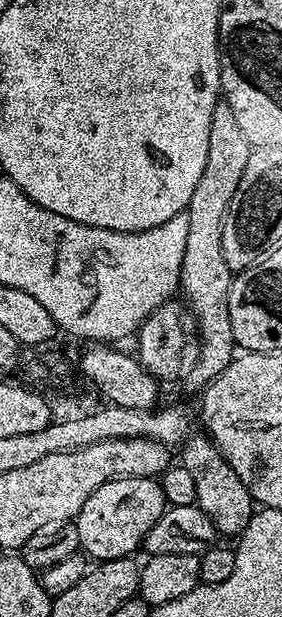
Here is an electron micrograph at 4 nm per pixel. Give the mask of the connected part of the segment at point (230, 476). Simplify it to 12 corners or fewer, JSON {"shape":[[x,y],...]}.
{"shape":[[208,436],[185,439],[181,465],[219,535],[256,512],[244,480]]}

